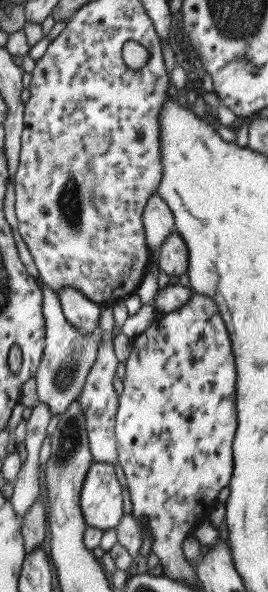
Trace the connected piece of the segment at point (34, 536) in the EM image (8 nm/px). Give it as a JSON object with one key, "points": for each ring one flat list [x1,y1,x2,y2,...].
{"points":[[40,496,36,497,34,504,27,510,22,518,21,536,23,537,24,553,29,553,45,540,46,527,46,505]]}

